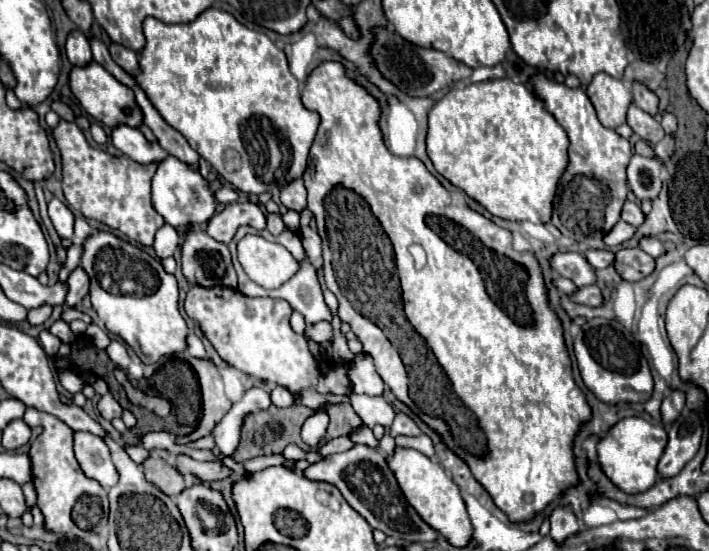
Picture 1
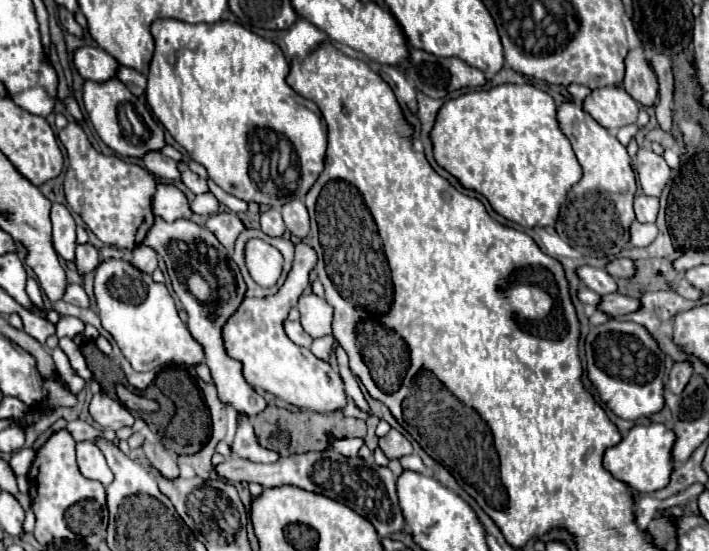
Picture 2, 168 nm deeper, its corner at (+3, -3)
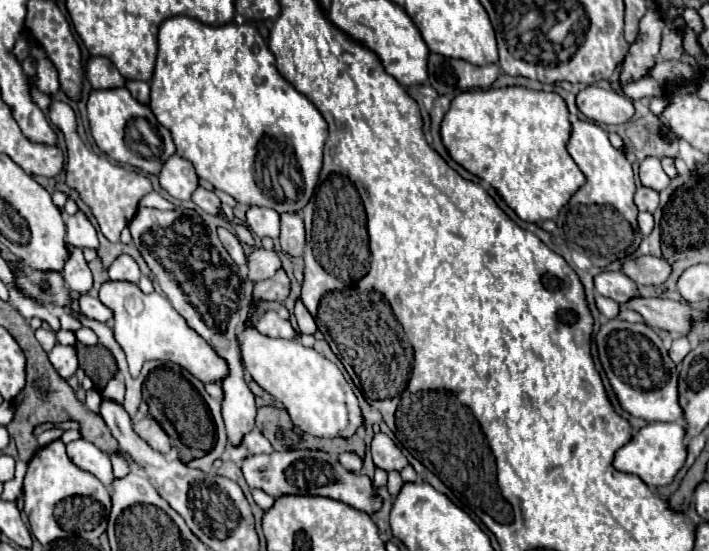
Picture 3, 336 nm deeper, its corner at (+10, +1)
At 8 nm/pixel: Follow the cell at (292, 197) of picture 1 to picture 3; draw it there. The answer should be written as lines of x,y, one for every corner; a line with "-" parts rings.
286,212
280,214
280,224
282,224
282,232
280,232
280,244
282,250
290,256
302,256
304,250
304,224
300,214
296,212

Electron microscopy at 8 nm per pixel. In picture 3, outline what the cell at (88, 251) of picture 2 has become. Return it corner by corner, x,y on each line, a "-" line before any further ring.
78,212
74,216
64,214
64,222
66,222
66,240
68,240
68,244
78,246
78,248
90,248
90,250
98,248
96,230
86,220
86,216
82,212

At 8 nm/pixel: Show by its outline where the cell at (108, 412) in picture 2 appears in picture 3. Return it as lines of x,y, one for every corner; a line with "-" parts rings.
114,376
114,378
108,382
108,386
106,386
104,392
102,392
102,398
104,398
104,400
112,400
112,402
116,402
116,404
122,404
122,402
124,402
124,384
122,384
120,376

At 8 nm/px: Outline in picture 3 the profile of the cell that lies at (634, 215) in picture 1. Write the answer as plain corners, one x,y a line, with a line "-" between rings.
640,186
634,196
634,204
638,206
640,212
654,212
658,206
658,192

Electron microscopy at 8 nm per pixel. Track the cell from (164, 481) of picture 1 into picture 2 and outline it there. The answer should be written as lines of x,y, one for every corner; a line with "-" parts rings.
145,440
145,444
141,448
143,448
149,464
153,464
153,468
157,468
165,478
173,480
179,476
179,468
177,468
175,458
165,450
165,446
161,442
153,444
153,442

